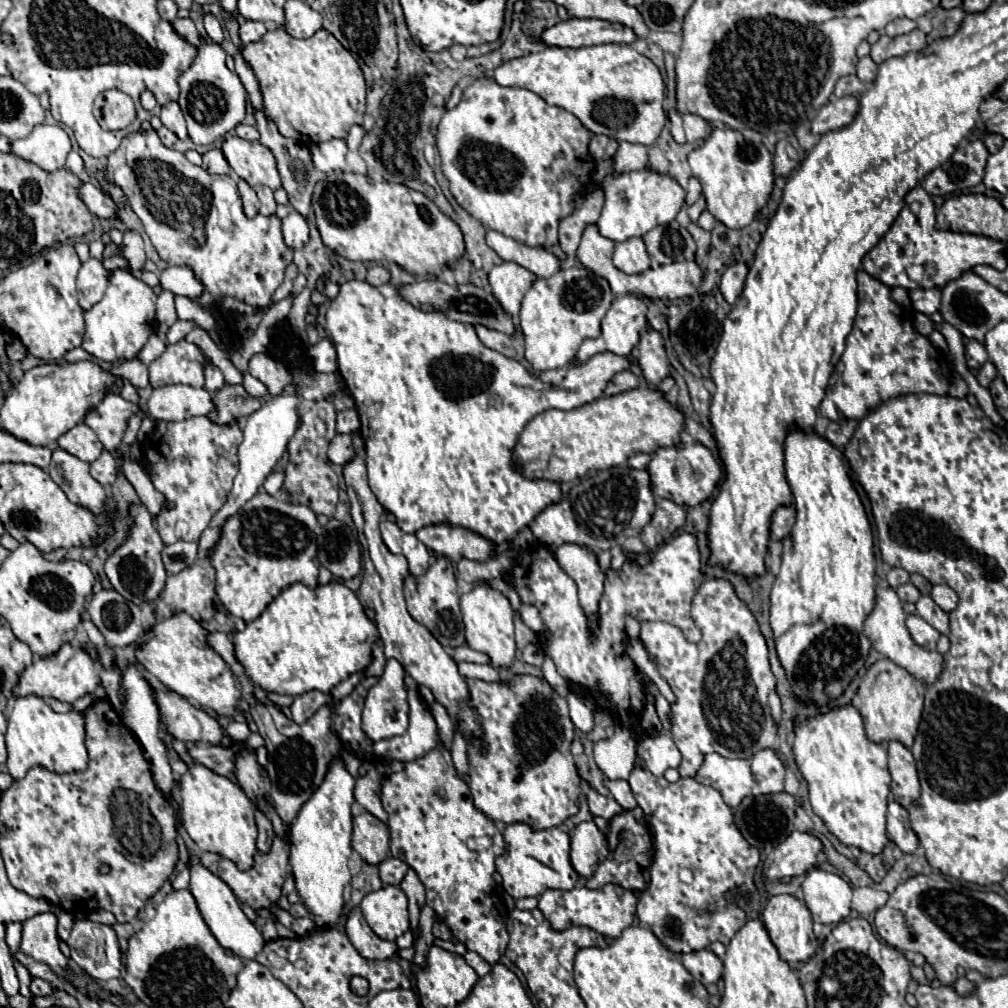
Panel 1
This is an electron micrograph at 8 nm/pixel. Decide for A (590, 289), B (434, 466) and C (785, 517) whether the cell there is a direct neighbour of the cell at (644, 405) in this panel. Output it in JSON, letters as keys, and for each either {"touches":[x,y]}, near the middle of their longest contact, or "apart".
{"A":"apart","B":{"touches":[523,430]},"C":"apart"}

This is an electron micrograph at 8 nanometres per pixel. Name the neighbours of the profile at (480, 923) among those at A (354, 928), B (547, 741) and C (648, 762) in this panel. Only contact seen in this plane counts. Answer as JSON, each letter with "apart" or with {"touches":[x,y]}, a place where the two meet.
{"A":"apart","B":{"touches":[479,809]},"C":"apart"}

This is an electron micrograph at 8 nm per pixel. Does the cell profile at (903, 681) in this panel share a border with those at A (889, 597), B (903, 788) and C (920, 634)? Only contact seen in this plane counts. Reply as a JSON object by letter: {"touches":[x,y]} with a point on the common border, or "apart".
{"A":{"touches":[905,669]},"B":{"touches":[900,742]},"C":"apart"}

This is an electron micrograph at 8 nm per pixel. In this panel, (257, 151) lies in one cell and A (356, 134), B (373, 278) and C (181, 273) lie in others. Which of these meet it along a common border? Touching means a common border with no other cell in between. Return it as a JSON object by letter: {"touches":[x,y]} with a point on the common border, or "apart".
{"A":"apart","B":"apart","C":"apart"}

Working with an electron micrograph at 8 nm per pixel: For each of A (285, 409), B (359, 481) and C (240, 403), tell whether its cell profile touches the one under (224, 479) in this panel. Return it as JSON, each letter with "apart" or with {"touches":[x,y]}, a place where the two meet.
{"A":{"touches":[231,488]},"B":"apart","C":{"touches":[220,423]}}

